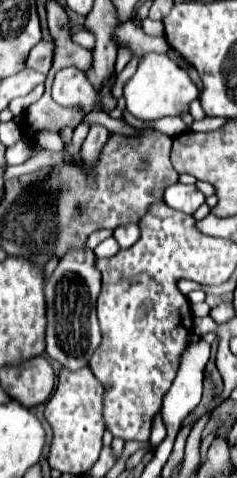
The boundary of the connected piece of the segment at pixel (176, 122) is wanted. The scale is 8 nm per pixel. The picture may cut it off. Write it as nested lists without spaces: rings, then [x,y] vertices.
[[[165,117],[165,119],[148,123],[153,126],[153,129],[157,129],[157,131],[161,131],[161,133],[165,133],[165,135],[171,135],[171,137],[181,135],[181,133],[185,133],[185,131],[189,129],[179,117]]]

